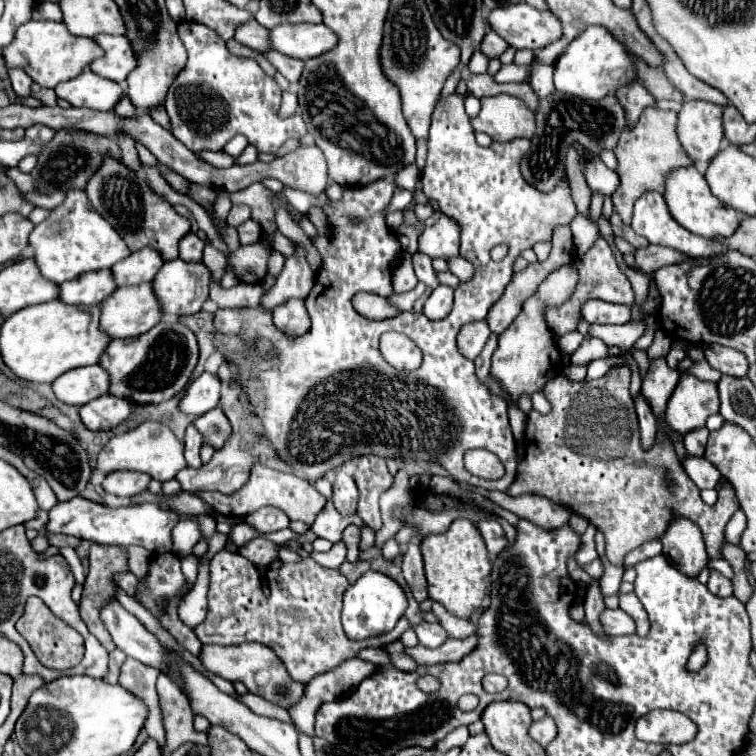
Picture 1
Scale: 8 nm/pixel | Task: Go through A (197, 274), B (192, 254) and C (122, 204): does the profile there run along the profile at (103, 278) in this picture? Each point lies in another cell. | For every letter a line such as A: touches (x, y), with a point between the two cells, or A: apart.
A: apart
B: apart
C: apart

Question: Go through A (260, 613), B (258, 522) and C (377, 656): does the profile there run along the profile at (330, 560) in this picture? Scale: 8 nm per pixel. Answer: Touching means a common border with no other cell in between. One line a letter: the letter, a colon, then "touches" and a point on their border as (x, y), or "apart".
A: touches (319, 563)
B: apart
C: apart

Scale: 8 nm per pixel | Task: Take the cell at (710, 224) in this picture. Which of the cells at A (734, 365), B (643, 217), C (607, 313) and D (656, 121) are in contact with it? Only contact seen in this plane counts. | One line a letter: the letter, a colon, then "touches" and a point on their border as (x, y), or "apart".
A: apart
B: touches (682, 225)
C: apart
D: touches (671, 172)

